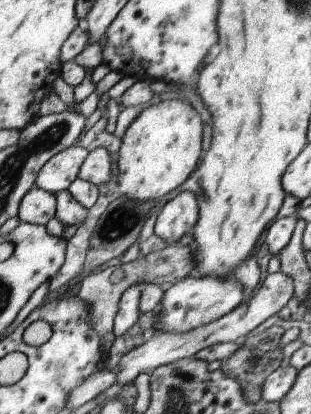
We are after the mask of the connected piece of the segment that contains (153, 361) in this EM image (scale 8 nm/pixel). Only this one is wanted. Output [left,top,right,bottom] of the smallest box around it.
[115,271,294,386]

